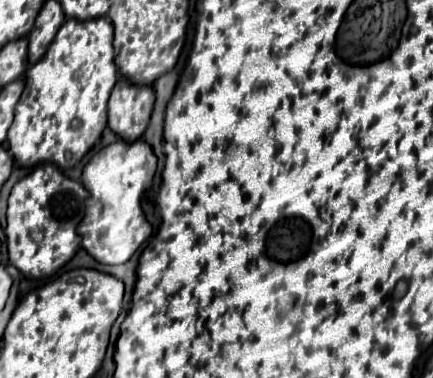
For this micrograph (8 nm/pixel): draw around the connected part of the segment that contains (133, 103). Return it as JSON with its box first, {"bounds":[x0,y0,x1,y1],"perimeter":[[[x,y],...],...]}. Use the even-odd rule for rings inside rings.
{"bounds":[109,79,155,143],"perimeter":[[[119,79],[109,99],[109,129],[127,143],[141,139],[147,129],[153,103],[155,93],[151,87]]]}

